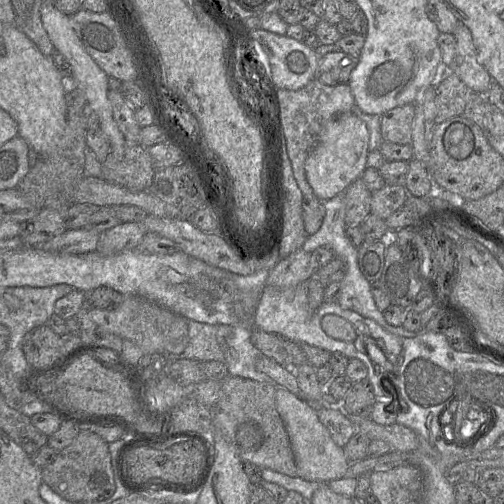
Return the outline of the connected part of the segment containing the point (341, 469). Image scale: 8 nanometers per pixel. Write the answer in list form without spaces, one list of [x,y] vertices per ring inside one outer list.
[[[277,387],[276,408],[288,432],[297,468],[297,476],[311,482],[328,484],[344,478],[350,467],[344,448],[337,445],[321,422],[316,406],[284,387]]]

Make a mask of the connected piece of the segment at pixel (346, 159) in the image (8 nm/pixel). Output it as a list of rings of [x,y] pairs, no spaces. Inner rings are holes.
[[[352,112],[330,120],[305,161],[305,173],[315,196],[321,201],[344,192],[366,169],[370,132],[364,121]]]

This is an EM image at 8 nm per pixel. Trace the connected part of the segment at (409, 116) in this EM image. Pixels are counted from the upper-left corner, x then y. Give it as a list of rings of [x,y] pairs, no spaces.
[[[414,104],[395,107],[381,116],[381,135],[383,141],[397,144],[411,144]]]

